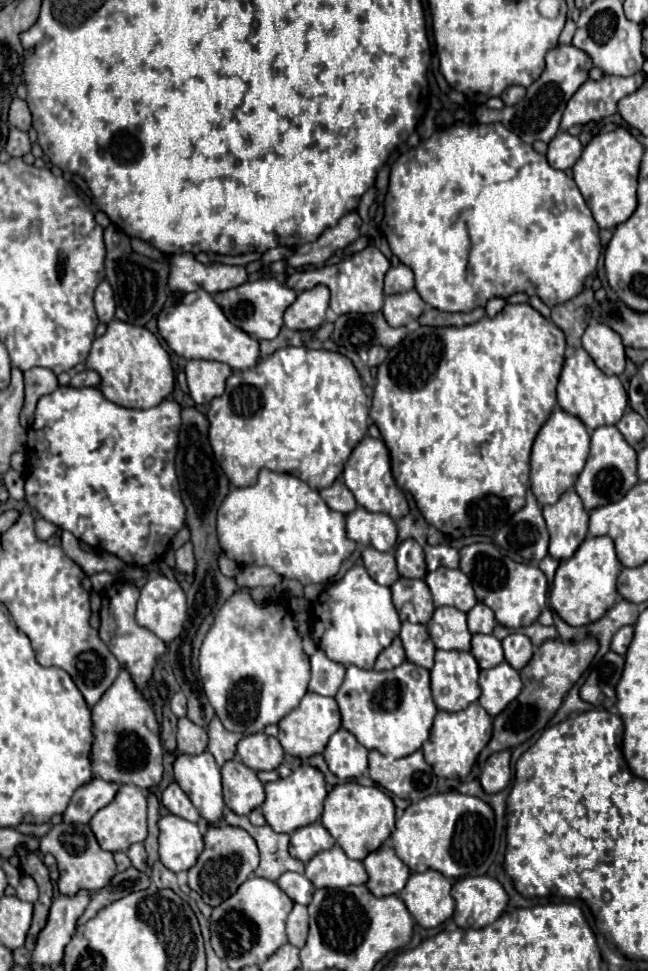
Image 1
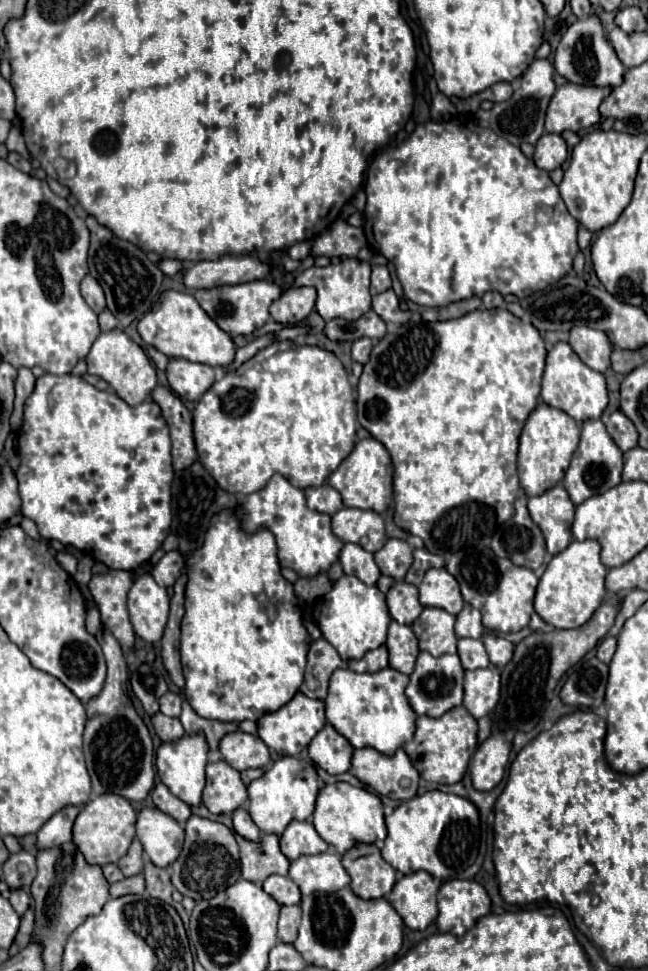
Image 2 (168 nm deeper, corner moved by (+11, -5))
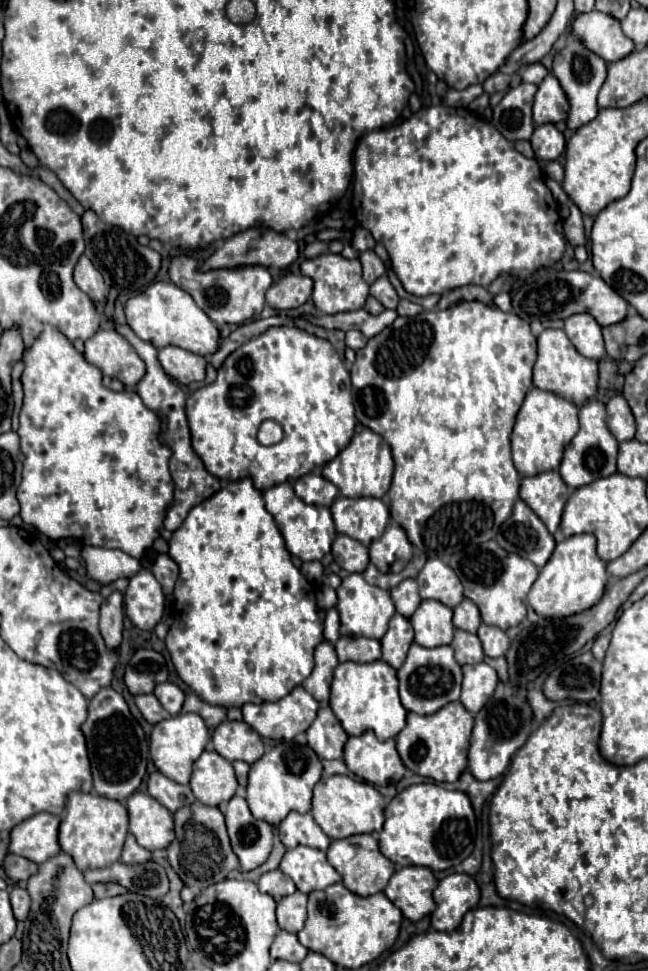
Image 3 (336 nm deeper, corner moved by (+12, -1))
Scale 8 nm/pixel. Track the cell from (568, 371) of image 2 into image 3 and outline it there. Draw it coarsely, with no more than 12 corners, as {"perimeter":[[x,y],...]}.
{"perimeter":[[564,330],[538,336],[534,386],[582,406],[596,394],[598,362]]}

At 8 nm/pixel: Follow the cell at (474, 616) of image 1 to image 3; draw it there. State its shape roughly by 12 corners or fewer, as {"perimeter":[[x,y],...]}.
{"perimeter":[[464,598],[454,608],[454,626],[476,634],[478,606]]}

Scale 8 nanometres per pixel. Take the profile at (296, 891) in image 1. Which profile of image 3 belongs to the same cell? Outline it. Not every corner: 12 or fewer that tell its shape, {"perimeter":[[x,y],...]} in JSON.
{"perimeter":[[282,870],[262,874],[260,892],[274,900],[296,892]]}

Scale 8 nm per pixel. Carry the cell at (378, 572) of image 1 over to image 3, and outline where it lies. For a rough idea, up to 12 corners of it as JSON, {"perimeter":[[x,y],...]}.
{"perimeter":[[344,534],[332,544],[334,562],[364,572],[368,548]]}

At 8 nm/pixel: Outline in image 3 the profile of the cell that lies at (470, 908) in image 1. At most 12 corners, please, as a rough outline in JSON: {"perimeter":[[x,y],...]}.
{"perimeter":[[450,874],[434,890],[434,930],[456,930],[478,906],[472,876]]}

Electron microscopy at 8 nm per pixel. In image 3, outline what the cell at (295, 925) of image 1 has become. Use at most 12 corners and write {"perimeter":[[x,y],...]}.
{"perimeter":[[284,896],[276,908],[278,926],[300,932],[306,896]]}

